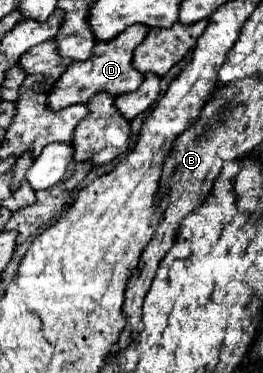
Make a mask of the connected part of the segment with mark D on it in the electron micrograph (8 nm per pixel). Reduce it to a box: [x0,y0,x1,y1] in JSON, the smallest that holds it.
[48,23,150,111]

